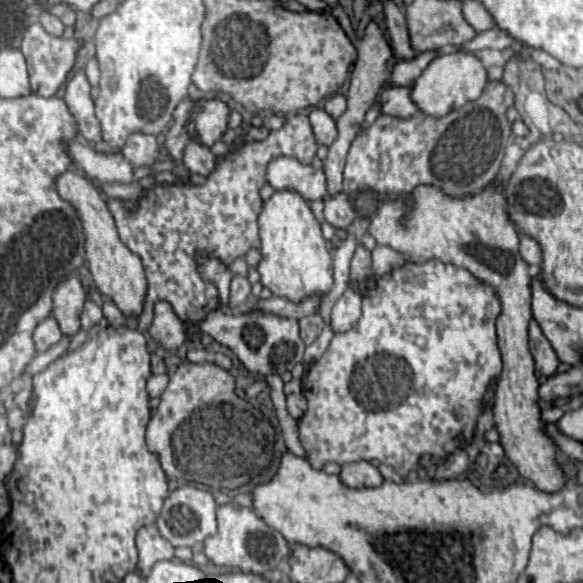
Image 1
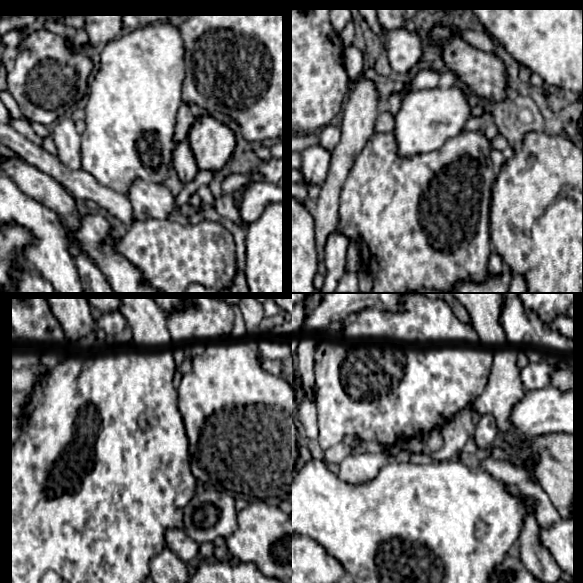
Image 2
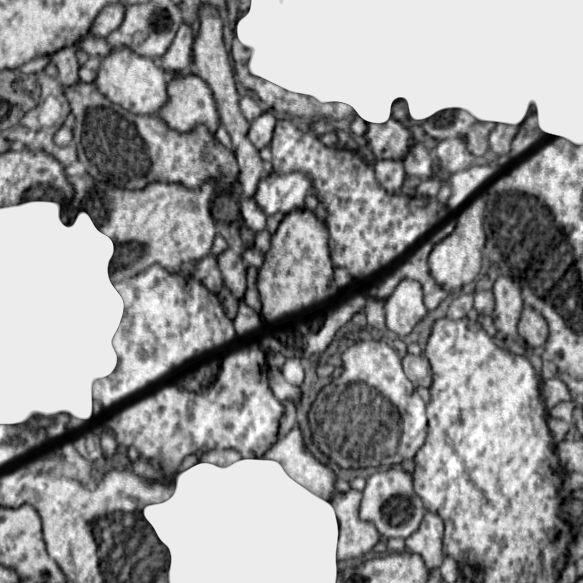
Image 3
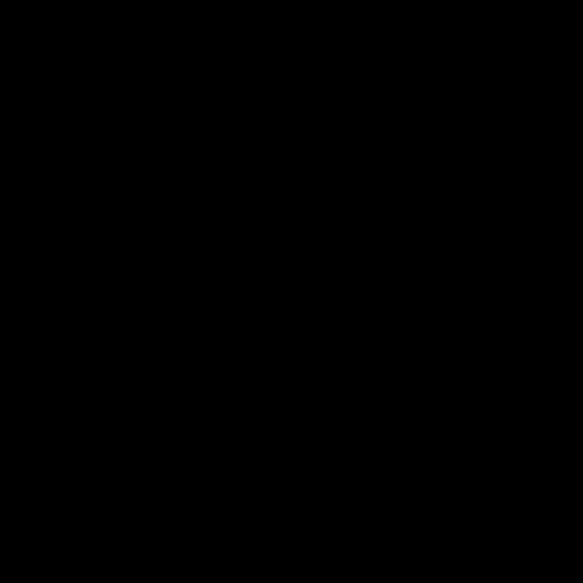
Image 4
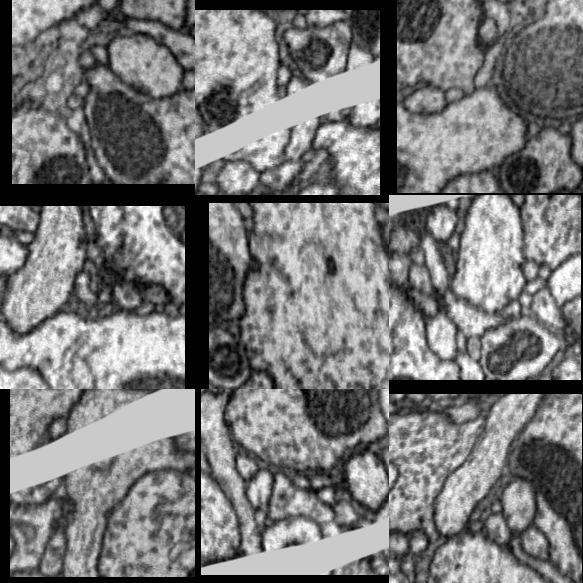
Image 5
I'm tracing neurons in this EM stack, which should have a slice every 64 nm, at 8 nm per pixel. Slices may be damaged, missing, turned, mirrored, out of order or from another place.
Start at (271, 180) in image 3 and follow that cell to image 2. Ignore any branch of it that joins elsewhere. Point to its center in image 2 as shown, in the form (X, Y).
(254, 202)

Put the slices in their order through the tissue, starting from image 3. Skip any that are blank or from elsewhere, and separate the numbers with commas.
3, 1, 5, 2

